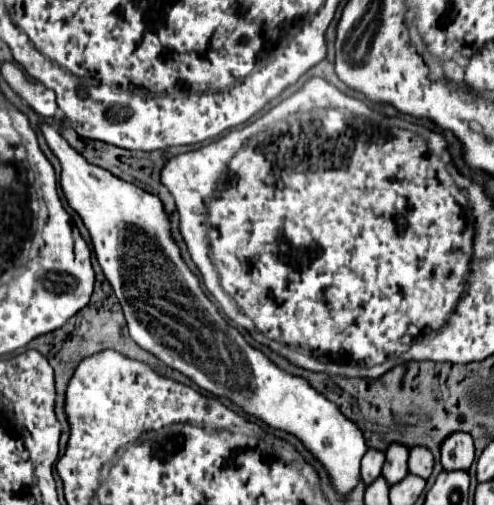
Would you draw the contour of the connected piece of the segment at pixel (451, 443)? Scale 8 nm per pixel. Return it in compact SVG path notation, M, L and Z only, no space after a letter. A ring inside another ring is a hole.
M454 433L442 443L442 469L468 471L474 461L474 441L468 433Z

